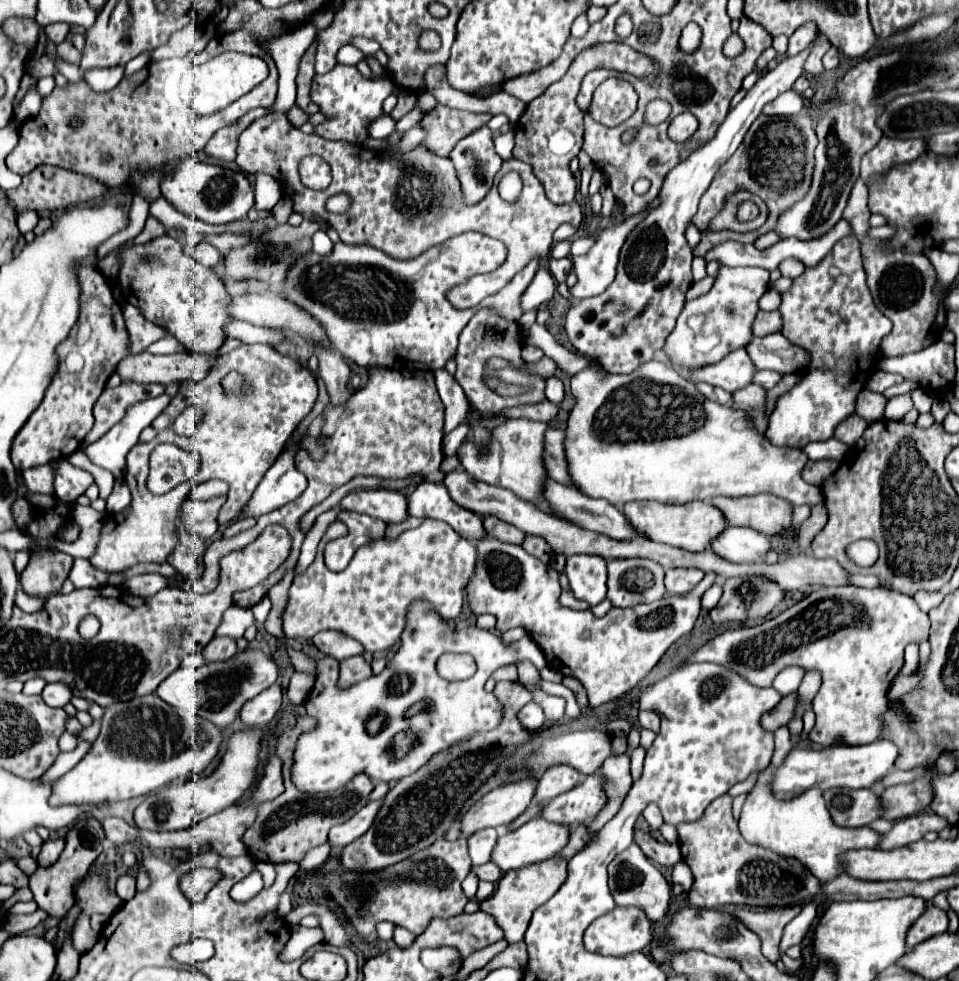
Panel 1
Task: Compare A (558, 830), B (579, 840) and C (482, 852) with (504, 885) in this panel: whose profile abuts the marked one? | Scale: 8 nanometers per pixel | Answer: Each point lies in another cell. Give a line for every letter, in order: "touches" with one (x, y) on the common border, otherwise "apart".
A: touches (530, 863)
B: touches (562, 857)
C: apart

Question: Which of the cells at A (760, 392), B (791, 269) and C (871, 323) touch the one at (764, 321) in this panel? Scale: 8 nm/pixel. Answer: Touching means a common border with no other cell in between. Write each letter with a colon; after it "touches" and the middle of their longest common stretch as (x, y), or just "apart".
A: apart
B: apart
C: touches (782, 319)

